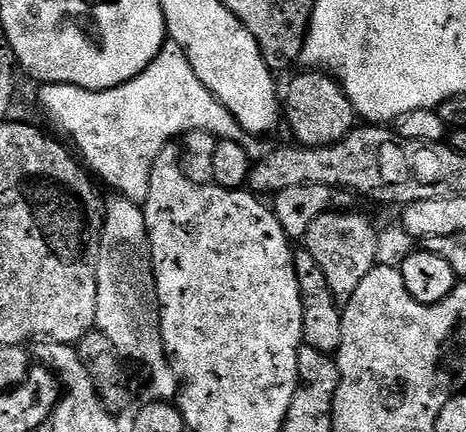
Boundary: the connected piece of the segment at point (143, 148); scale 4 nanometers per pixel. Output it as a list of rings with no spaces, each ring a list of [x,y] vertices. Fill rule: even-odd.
[[[171,43],[163,45],[146,71],[113,89],[50,84],[41,89],[40,105],[48,112],[55,132],[65,133],[76,144],[79,160],[101,182],[104,180],[113,194],[139,206],[143,206],[150,191],[154,159],[173,139],[193,131],[206,131],[222,141],[243,142],[246,137],[230,111],[194,75],[182,47]]]

